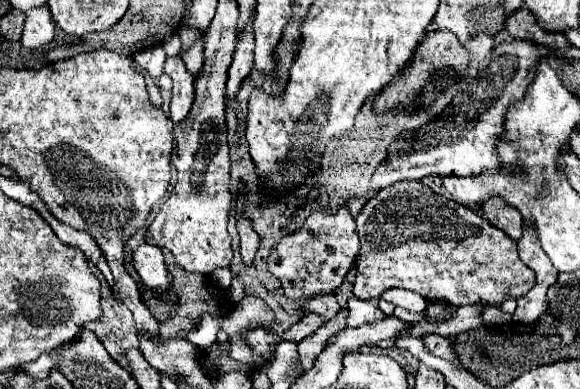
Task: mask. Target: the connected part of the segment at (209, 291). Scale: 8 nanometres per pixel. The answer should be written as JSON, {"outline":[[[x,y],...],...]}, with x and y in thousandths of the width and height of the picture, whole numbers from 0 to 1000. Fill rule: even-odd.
{"outline":[[[281,640],[281,650],[284,650],[284,676],[288,676],[291,697],[298,702],[298,743],[302,743],[302,753],[309,763],[309,784],[305,784],[298,815],[278,835],[278,866],[281,871],[322,866],[322,856],[333,851],[343,835],[350,805],[364,805],[371,815],[388,815],[391,805],[398,805],[402,784],[395,779],[391,753],[384,743],[371,738],[364,712],[343,707],[343,702],[322,702],[319,692],[309,692],[309,681],[302,681],[302,661],[298,661],[298,650],[291,640]]]}

